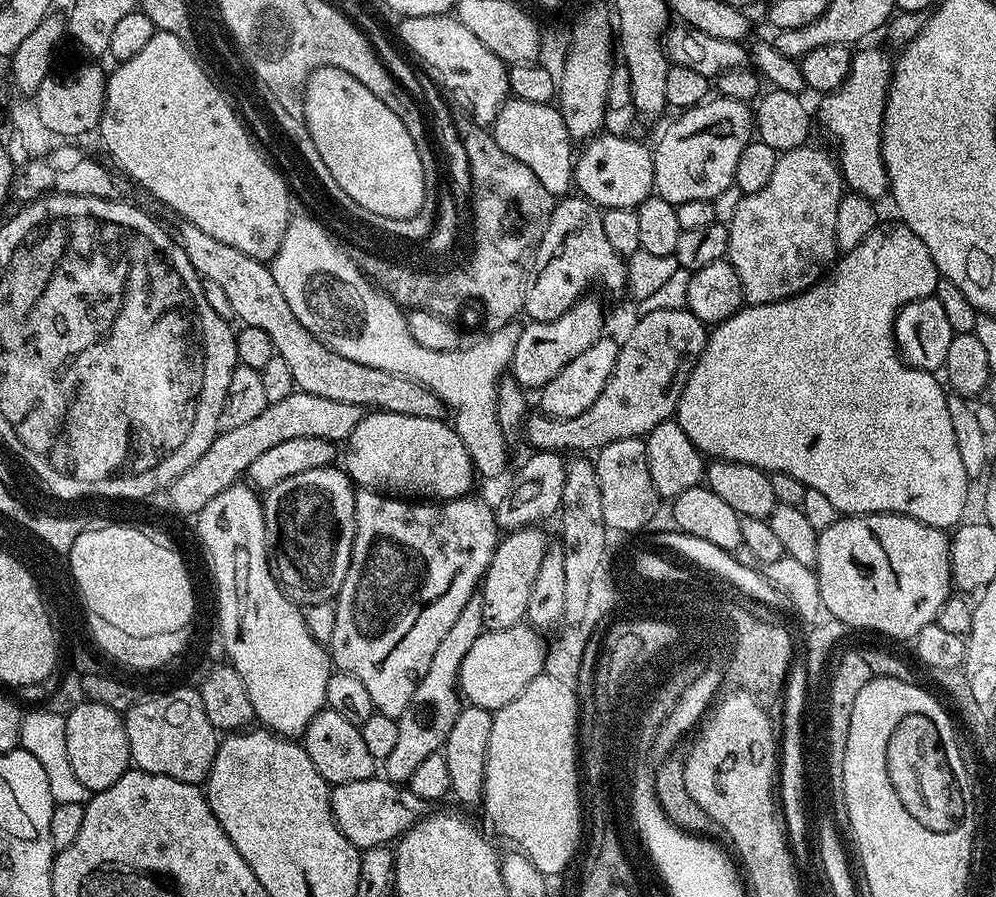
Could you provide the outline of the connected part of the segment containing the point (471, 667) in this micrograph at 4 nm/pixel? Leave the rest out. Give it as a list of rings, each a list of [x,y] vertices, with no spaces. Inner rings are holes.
[[[521,622],[506,630],[483,632],[470,646],[469,653],[460,667],[460,691],[469,705],[495,710],[514,702],[535,676],[546,668],[546,646],[539,631],[527,622]]]

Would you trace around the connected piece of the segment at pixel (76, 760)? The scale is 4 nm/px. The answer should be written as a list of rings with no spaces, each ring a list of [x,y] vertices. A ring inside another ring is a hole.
[[[85,702],[78,706],[66,718],[66,750],[70,753],[70,766],[74,766],[74,774],[88,788],[89,793],[101,792],[122,774],[129,771],[132,755],[126,738],[126,726],[123,715],[110,706],[98,706]]]

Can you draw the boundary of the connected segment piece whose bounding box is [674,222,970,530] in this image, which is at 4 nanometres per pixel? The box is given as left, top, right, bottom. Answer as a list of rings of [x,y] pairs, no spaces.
[[[899,222],[881,223],[870,234],[866,234],[864,241],[854,246],[854,250],[843,253],[831,265],[827,275],[811,284],[806,291],[778,302],[747,305],[730,318],[715,325],[708,332],[704,352],[698,358],[682,390],[675,420],[680,423],[682,430],[686,430],[686,438],[690,438],[690,442],[694,442],[694,446],[704,453],[705,457],[742,462],[769,474],[788,474],[806,488],[813,488],[826,494],[826,499],[841,514],[862,516],[870,512],[894,512],[898,516],[909,516],[935,528],[955,529],[956,525],[965,519],[964,507],[968,504],[970,477],[966,474],[966,466],[962,466],[962,458],[958,454],[958,441],[954,438],[954,430],[950,423],[949,393],[941,381],[940,385],[935,380],[937,377],[933,373],[923,372],[920,368],[912,368],[905,364],[896,346],[897,314],[910,302],[933,295],[936,283],[940,279],[942,277],[934,266],[934,258],[930,258],[930,250],[926,250],[926,242],[922,242],[922,238],[914,234],[914,230]]]

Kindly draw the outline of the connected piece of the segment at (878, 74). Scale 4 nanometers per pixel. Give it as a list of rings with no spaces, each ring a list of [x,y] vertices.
[[[864,48],[853,55],[850,74],[846,82],[827,93],[820,104],[818,124],[828,131],[836,143],[835,159],[838,161],[841,177],[848,192],[856,192],[867,200],[880,202],[889,195],[888,175],[882,158],[882,126],[892,85],[893,57],[888,57],[880,48]]]

